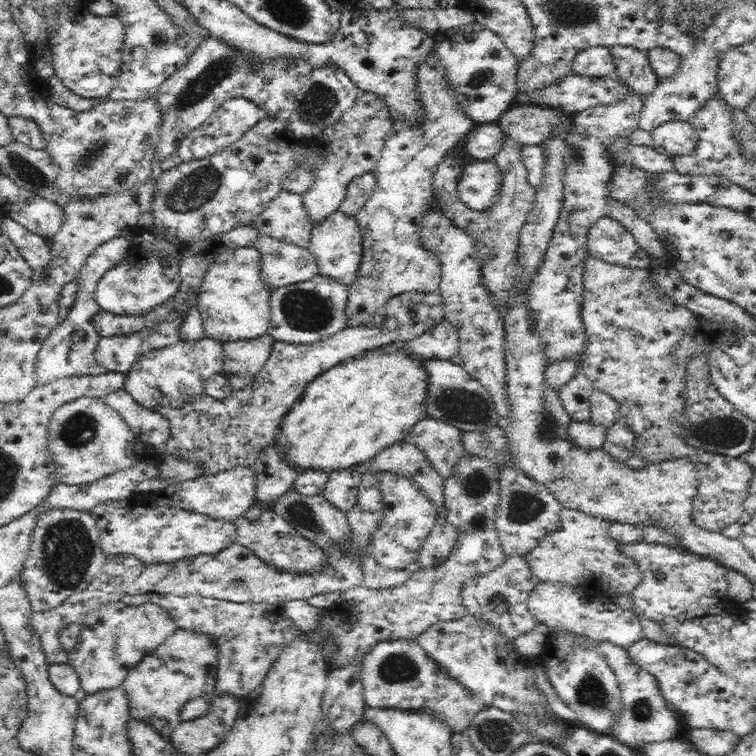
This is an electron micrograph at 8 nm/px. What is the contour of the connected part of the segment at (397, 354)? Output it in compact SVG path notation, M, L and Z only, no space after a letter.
M388 342L365 350L360 356L348 358L316 375L307 383L304 392L296 399L282 424L284 454L299 469L324 470L329 474L334 469L348 468L374 456L380 448L407 438L408 431L420 418L429 416L426 408L430 373L425 360L410 352L404 342Z

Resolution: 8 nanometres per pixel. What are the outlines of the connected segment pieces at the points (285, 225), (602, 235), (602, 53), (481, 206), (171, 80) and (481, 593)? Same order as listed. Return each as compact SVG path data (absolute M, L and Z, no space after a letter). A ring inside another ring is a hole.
M282 190L252 225L260 235L268 235L295 247L309 250L316 222L308 216L308 209L304 208L301 195L288 194L286 190Z
M612 216L600 217L590 228L584 242L588 258L603 261L609 265L620 264L632 268L650 268L653 258L642 248L618 219Z
M591 47L578 51L577 56L572 60L570 71L576 75L603 78L605 73L615 71L615 65L606 47Z
M473 161L459 176L456 193L470 208L484 215L498 202L504 186L504 174L493 161Z
M211 35L199 44L186 65L168 76L160 86L162 90L159 90L160 94L157 95L160 97L158 101L160 101L162 110L164 110L164 121L157 145L157 158L164 158L173 153L182 139L198 129L210 118L213 112L217 111L217 108L224 106L228 100L246 99L253 102L255 106L266 109L272 117L295 121L296 94L308 84L313 69L314 66L304 53L267 57L258 62L258 59L243 46L232 44L222 37Z
M526 554L522 556L506 556L494 570L482 573L484 576L469 576L459 581L457 585L456 598L460 612L472 614L478 619L488 620L488 622L498 625L502 633L514 640L515 635L530 629L540 629L533 624L533 619L527 604L531 592L542 582L540 577L532 571ZM464 582L464 584L462 584Z

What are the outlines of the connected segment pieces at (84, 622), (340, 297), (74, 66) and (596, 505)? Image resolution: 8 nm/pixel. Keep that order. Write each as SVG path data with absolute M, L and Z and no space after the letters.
M156 597L138 606L130 605L126 598L108 604L100 604L94 610L86 610L75 620L79 628L74 648L69 651L71 667L79 676L81 695L98 693L100 690L121 688L129 667L176 631L174 618Z
M316 275L308 282L274 289L269 298L270 328L268 334L286 344L310 344L348 326L347 300L349 288L338 279Z
M56 12L48 18L52 28L50 44L54 50L55 72L60 80L73 90L76 96L86 97L88 100L105 98L115 94L112 88L116 86L118 73L122 64L122 41L125 37L123 23L118 15L96 17L84 12L82 15L68 15Z
M568 135L555 137L543 145L548 155L546 182L542 190L537 191L535 201L527 212L527 219L517 232L515 261L519 270L511 276L509 292L514 293L507 294L501 313L505 324L501 350L505 360L505 383L502 390L509 406L509 413L501 425L507 440L505 443L510 463L527 479L546 487L562 507L602 515L616 522L658 528L666 535L678 539L682 547L712 555L714 560L722 561L729 567L739 567L744 562L738 541L739 525L730 524L716 531L706 530L697 526L694 512L686 512L690 506L680 506L682 498L692 498L692 492L698 492L698 476L694 476L690 460L665 460L646 466L635 462L626 464L603 446L583 447L570 440L569 428L574 420L563 407L549 355L545 351L545 339L534 320L528 299L530 287L545 262L554 227L560 218L563 205L560 175L565 170L564 139Z

